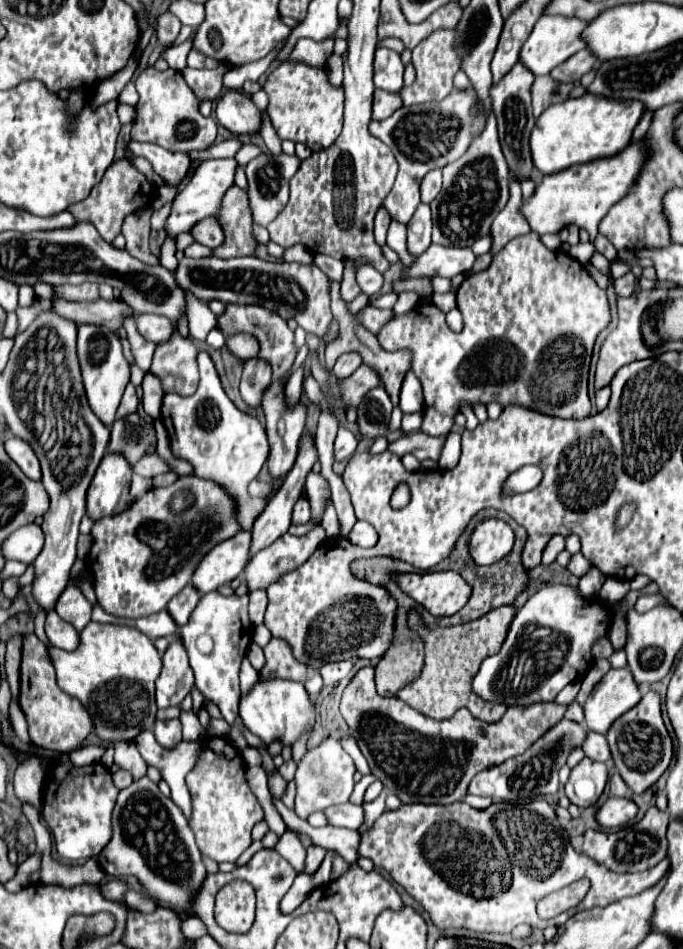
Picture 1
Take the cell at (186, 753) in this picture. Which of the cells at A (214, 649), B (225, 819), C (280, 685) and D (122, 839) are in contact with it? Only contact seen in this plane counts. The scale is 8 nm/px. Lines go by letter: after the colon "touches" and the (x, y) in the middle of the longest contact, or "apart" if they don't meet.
A: apart
B: touches (186, 783)
C: apart
D: touches (178, 808)

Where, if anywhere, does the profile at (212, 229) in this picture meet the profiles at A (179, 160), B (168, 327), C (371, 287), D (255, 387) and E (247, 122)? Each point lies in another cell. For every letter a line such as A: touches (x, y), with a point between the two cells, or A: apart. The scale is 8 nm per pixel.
A: apart
B: apart
C: apart
D: apart
E: apart

